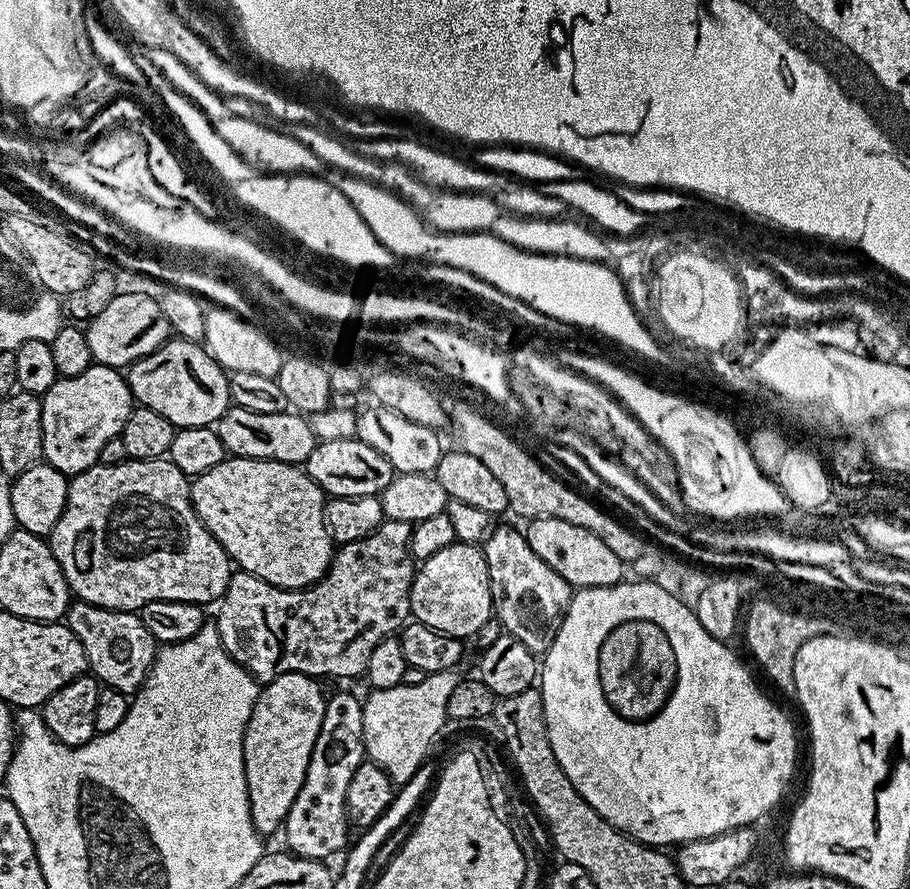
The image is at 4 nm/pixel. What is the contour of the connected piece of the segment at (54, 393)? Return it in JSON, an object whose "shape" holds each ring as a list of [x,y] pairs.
{"shape":[[[93,363],[82,374],[57,378],[41,399],[43,459],[71,478],[100,458],[102,446],[117,439],[134,407],[128,381],[117,369]]]}

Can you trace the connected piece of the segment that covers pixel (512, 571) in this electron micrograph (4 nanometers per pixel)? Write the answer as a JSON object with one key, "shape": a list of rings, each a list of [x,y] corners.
{"shape":[[[493,527],[483,541],[482,551],[486,558],[488,577],[492,587],[494,616],[497,621],[500,619],[500,624],[504,627],[501,629],[507,635],[518,638],[518,642],[522,642],[522,646],[526,646],[533,654],[547,652],[548,645],[564,612],[568,609],[568,603],[572,601],[574,595],[572,585],[566,583],[550,566],[546,566],[546,562],[542,562],[542,558],[538,558],[538,554],[534,554],[534,550],[530,550],[530,542],[527,535],[521,529],[519,532],[516,528],[495,529]]]}

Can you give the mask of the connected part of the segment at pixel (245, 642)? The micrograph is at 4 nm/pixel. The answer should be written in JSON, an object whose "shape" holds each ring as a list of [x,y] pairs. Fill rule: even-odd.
{"shape":[[[385,519],[382,524],[372,530],[363,540],[341,543],[335,549],[332,564],[329,566],[326,575],[316,584],[310,585],[309,588],[279,588],[249,572],[243,570],[233,571],[230,582],[226,586],[223,596],[218,601],[218,607],[215,609],[217,612],[214,626],[218,630],[222,646],[232,655],[234,662],[238,662],[251,676],[255,676],[257,681],[260,682],[273,680],[275,676],[281,676],[287,672],[301,672],[313,678],[325,678],[324,676],[363,677],[368,670],[370,650],[374,650],[374,646],[378,646],[378,642],[382,642],[388,636],[399,633],[409,617],[412,616],[410,590],[412,589],[412,578],[416,575],[417,565],[414,563],[410,554],[411,537],[412,525],[401,520]]]}

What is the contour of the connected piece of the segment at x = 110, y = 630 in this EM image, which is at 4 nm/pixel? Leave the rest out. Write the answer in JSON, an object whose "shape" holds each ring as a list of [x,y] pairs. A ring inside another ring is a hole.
{"shape":[[[76,600],[68,605],[66,623],[78,642],[82,642],[82,650],[86,650],[87,671],[103,687],[129,694],[140,691],[141,684],[152,671],[158,644],[136,612],[120,612],[117,608],[103,608],[87,604],[85,600]]]}

